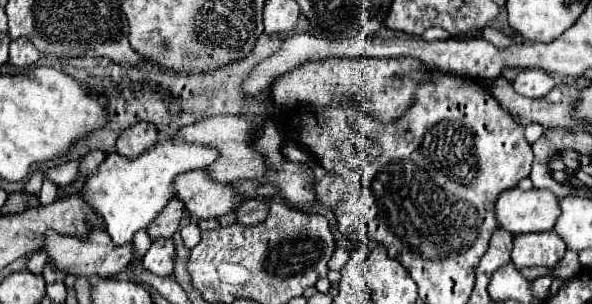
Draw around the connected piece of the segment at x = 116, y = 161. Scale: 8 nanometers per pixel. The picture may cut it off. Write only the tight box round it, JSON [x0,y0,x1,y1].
[81,141,217,247]

